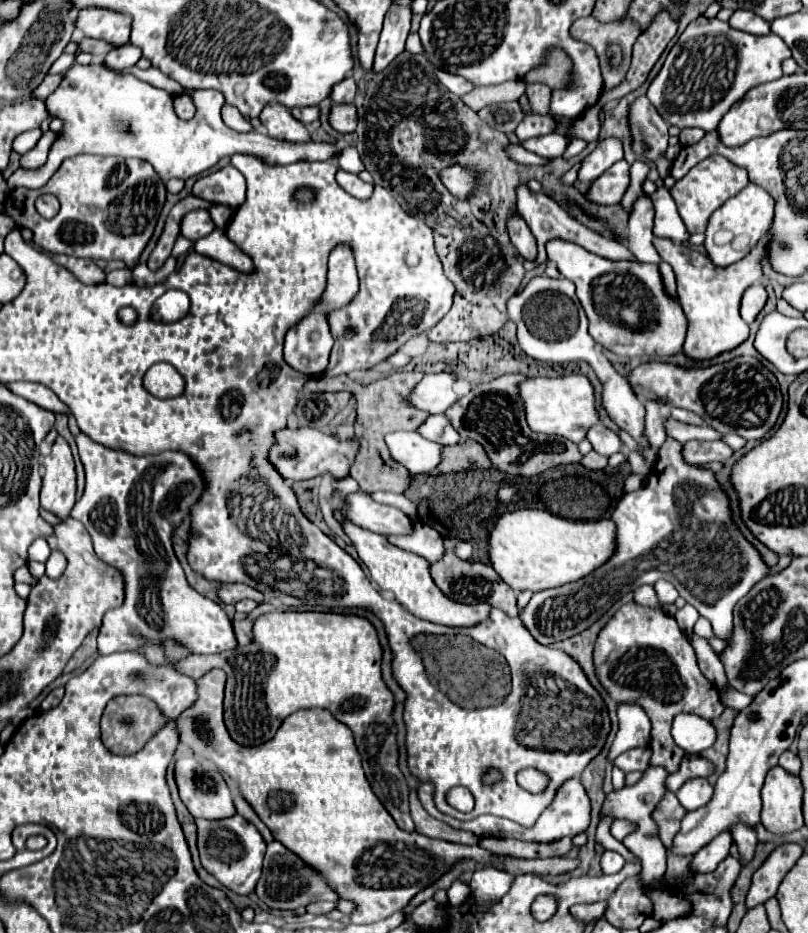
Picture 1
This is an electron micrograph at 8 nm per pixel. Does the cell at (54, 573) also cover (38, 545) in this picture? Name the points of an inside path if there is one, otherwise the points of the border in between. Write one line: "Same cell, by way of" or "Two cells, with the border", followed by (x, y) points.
Two cells, with the border (46, 563), (49, 560), (49, 557), (51, 556), (53, 549)

